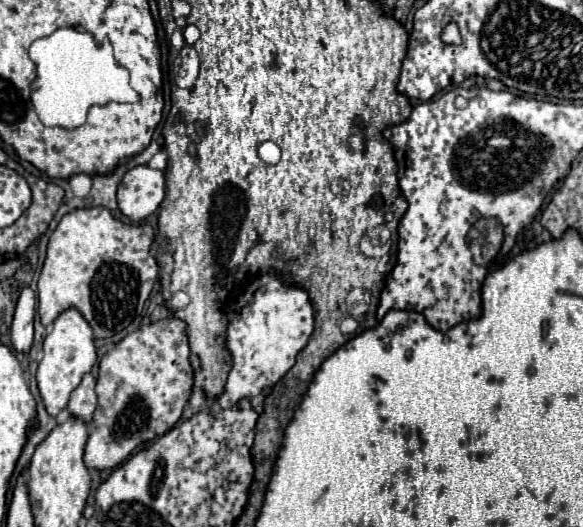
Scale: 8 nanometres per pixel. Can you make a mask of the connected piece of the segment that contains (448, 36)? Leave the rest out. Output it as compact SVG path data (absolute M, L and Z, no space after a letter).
M449 23L442 31L441 39L445 44L460 44L462 38L457 25L455 23Z

